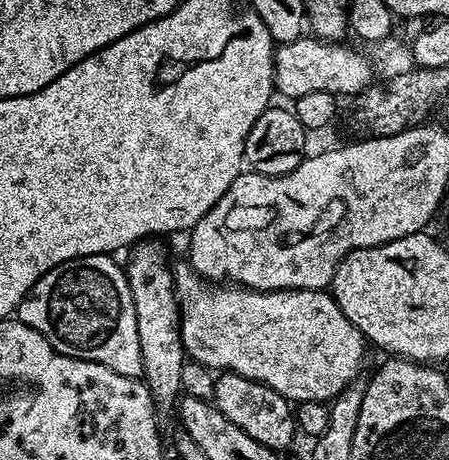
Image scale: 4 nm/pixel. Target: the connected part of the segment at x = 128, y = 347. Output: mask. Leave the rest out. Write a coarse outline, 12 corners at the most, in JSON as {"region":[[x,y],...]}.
{"region":[[52,267],[17,320],[57,353],[141,378],[126,270]]}

